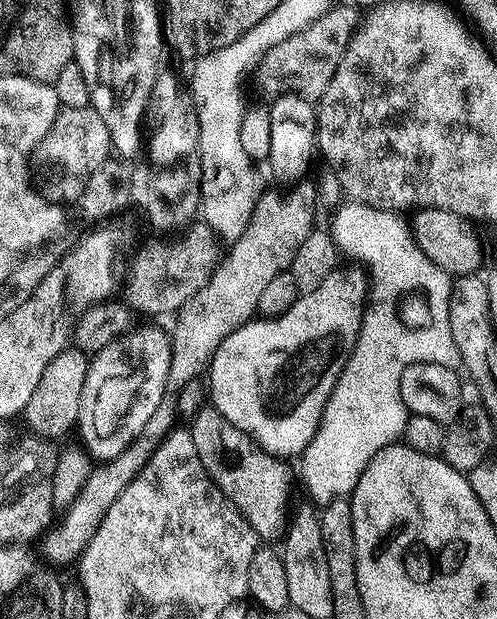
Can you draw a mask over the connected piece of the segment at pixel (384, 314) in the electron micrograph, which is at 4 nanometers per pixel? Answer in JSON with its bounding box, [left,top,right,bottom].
[298,203,462,506]

